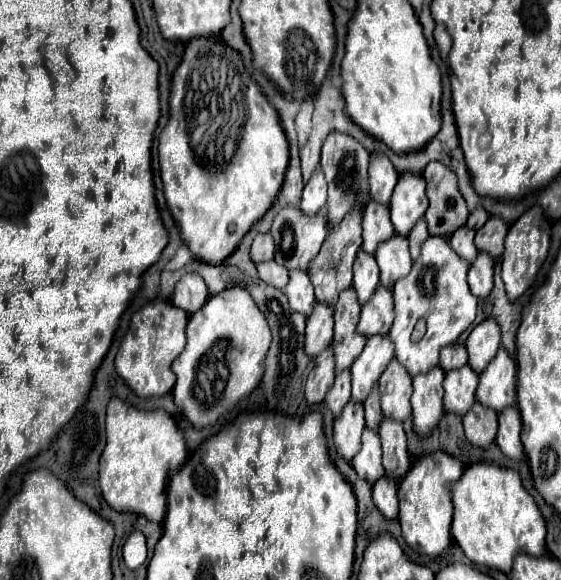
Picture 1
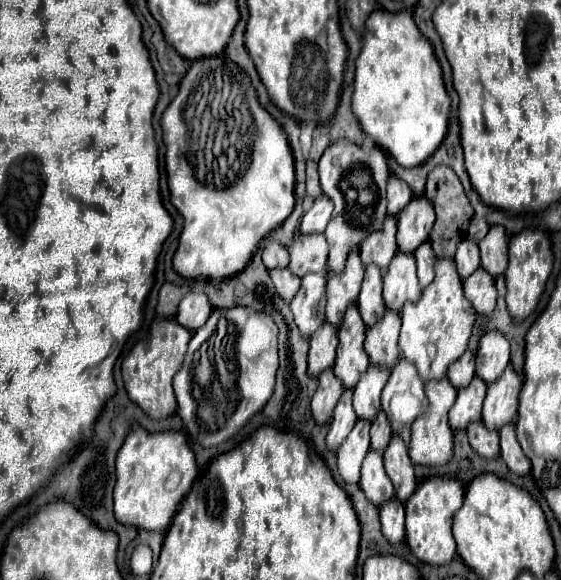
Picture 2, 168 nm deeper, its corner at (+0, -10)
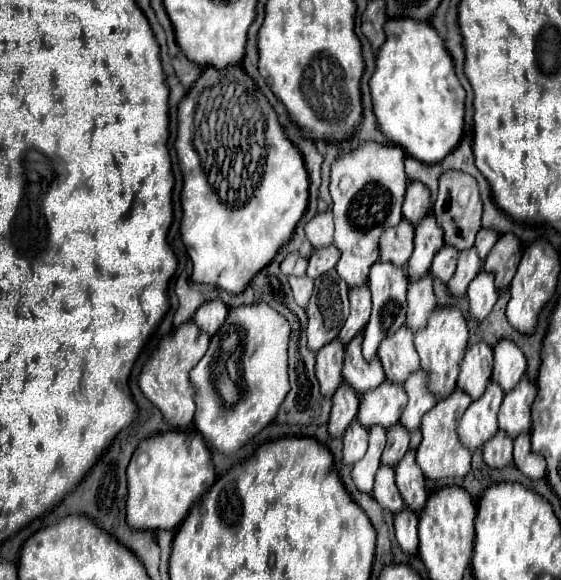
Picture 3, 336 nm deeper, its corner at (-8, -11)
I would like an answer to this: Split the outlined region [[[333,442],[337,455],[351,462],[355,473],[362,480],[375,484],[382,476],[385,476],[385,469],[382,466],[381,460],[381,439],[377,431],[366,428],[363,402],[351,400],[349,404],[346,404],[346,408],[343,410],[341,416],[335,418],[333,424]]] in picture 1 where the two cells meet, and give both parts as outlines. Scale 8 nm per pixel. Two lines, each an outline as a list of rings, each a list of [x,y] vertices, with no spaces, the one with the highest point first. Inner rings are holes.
[[[351,400],[346,404],[341,416],[335,418],[333,424],[333,442],[339,457],[352,462],[362,445],[365,428],[363,402]]]
[[[365,428],[362,445],[353,457],[351,464],[358,477],[371,484],[375,484],[382,476],[385,476],[385,469],[381,460],[381,439],[377,431]]]

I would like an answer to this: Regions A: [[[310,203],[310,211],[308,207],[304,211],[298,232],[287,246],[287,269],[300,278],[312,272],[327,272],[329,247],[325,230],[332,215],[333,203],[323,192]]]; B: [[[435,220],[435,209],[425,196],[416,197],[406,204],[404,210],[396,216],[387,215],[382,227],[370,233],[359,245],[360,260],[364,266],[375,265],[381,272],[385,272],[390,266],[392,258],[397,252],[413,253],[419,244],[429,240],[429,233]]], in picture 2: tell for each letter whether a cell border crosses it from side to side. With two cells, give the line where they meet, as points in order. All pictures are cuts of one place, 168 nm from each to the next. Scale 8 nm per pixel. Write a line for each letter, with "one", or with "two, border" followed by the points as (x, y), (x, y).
A: two, border (298, 231), (303, 233), (322, 232), (324, 234)
B: two, border (395, 216), (395, 238), (398, 250)

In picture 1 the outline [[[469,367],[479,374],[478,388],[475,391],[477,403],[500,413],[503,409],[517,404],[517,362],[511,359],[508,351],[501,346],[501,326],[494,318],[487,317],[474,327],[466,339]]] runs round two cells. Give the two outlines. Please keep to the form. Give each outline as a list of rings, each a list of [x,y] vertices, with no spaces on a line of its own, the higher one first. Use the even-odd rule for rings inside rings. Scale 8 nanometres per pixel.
[[[487,317],[474,327],[465,344],[468,353],[467,365],[478,374],[482,373],[501,348],[501,326],[494,318]]]
[[[504,346],[498,350],[493,361],[479,373],[475,391],[477,403],[500,413],[517,404],[517,362],[511,359]]]

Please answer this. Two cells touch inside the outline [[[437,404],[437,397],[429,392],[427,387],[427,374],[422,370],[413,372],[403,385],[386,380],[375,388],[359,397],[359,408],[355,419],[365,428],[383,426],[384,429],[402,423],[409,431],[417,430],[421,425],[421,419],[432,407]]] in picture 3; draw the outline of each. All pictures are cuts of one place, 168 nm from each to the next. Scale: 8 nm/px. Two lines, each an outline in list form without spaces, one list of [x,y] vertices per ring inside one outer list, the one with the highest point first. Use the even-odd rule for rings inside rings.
[[[422,370],[413,372],[403,384],[403,388],[407,395],[407,405],[399,423],[409,431],[417,430],[422,417],[437,404],[437,397],[429,392],[427,374]]]
[[[386,380],[359,397],[359,408],[355,419],[365,428],[383,426],[384,429],[399,424],[407,395],[403,385]]]

